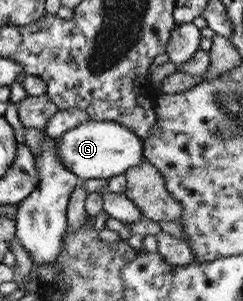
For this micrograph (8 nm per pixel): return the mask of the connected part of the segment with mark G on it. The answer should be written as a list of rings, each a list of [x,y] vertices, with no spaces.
[[[89,121],[65,130],[55,138],[55,151],[63,165],[79,180],[88,178],[111,178],[124,174],[131,166],[143,160],[143,141],[129,129],[111,121]]]

